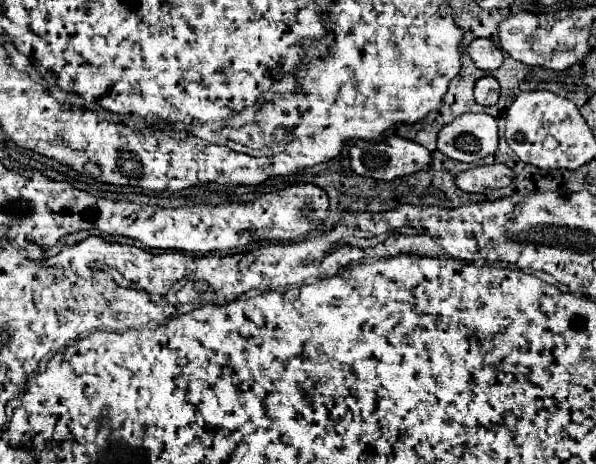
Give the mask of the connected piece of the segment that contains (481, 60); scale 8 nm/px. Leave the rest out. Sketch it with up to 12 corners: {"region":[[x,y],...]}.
{"region":[[477,38],[467,48],[481,70],[503,64],[503,52],[487,38]]}

